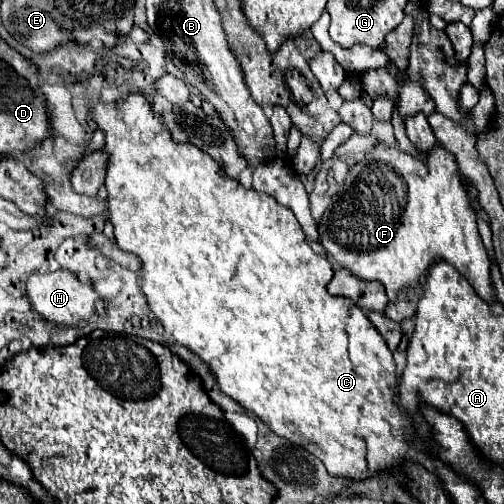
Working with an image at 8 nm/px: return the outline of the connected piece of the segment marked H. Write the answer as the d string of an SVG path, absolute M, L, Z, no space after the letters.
M59 269L55 273L33 273L27 281L27 297L39 315L59 325L77 325L83 319L87 321L95 317L95 303L101 299L91 283L81 283L75 273L65 269Z

